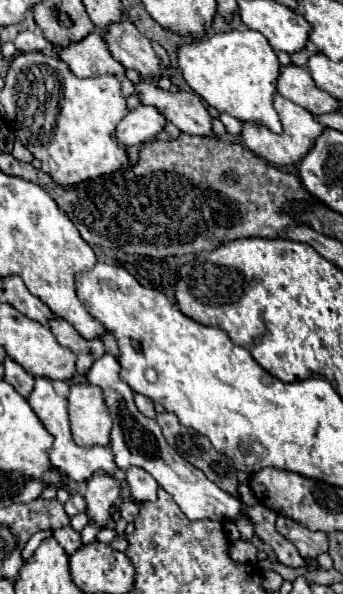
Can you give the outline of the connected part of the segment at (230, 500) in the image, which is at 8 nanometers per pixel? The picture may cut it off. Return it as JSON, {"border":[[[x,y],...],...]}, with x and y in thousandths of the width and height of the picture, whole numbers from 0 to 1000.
{"border":[[[306,596],[294,599],[277,616],[259,623],[254,640],[289,653],[300,653],[306,660],[306,673],[312,684],[324,690],[329,700],[329,727],[324,727],[324,758],[335,764],[335,778],[347,788],[370,791],[382,785],[405,785],[417,791],[429,791],[458,815],[487,825],[504,842],[522,848],[522,855],[534,859],[534,865],[551,875],[697,875],[697,872],[720,872],[720,865],[708,862],[708,845],[691,835],[673,835],[662,828],[650,828],[633,815],[621,815],[580,788],[569,788],[563,781],[551,781],[539,771],[528,771],[475,737],[469,721],[452,707],[405,697],[394,673],[388,673],[388,657],[347,636],[347,609],[324,599]]]}

